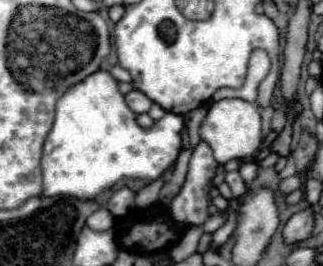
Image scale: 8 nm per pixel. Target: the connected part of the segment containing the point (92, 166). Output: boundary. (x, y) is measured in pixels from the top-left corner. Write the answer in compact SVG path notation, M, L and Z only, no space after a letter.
M102 68L98 74L90 74L86 82L70 86L70 90L66 90L66 94L56 102L54 124L46 136L42 154L42 194L90 200L124 176L140 182L156 180L170 164L176 162L182 126L184 118L168 112L144 132L136 124L136 114L126 106L124 94L118 90L118 82Z

